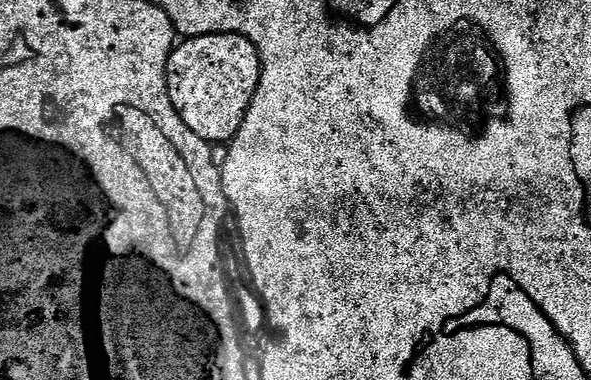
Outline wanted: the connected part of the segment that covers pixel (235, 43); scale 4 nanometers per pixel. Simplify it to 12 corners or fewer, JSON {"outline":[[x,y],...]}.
{"outline":[[235,32],[183,39],[164,92],[191,137],[225,145],[258,88]]}

